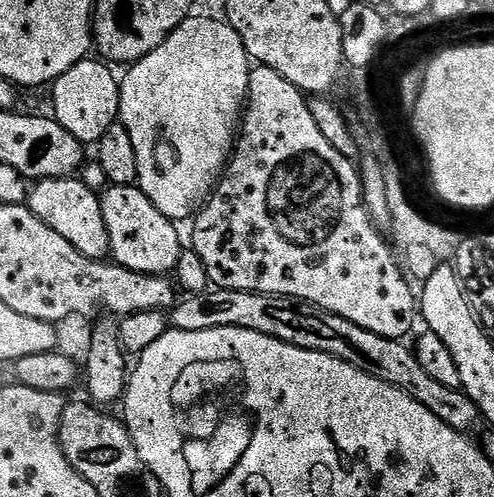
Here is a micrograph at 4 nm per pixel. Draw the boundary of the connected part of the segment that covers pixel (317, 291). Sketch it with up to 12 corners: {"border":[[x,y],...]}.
{"border":[[251,67],[192,220],[215,288],[405,341],[420,308],[307,97]]}

